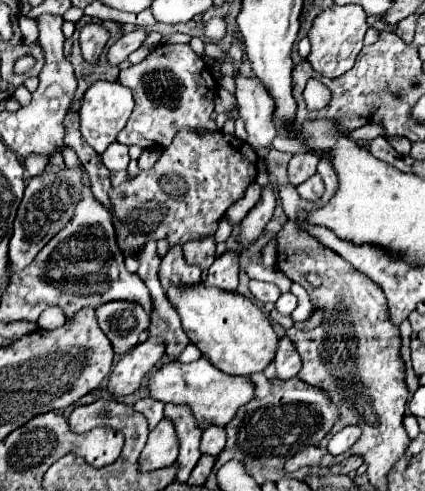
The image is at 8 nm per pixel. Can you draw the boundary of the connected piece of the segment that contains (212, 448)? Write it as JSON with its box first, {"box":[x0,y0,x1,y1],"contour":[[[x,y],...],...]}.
{"box":[200,427,226,457],"contour":[[[208,427],[202,433],[202,441],[200,441],[200,453],[202,455],[212,455],[218,457],[220,451],[224,449],[226,443],[226,431],[222,427]]]}

